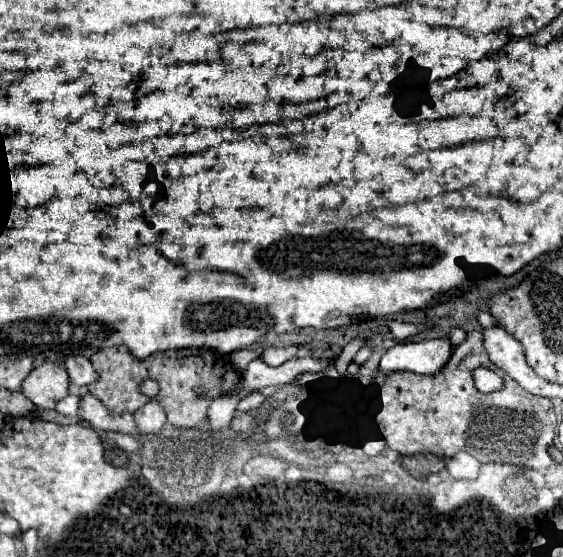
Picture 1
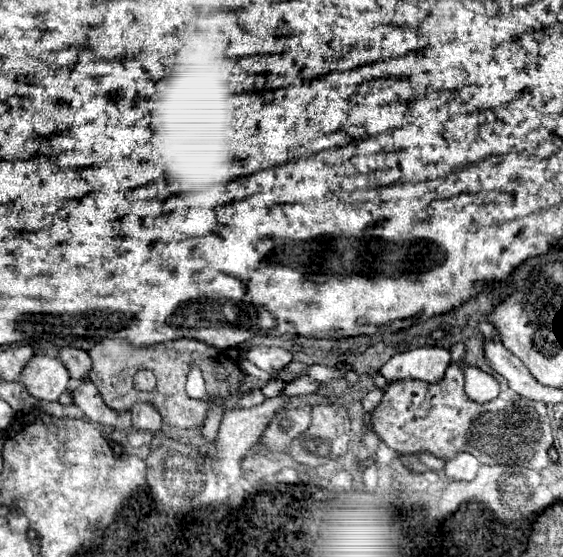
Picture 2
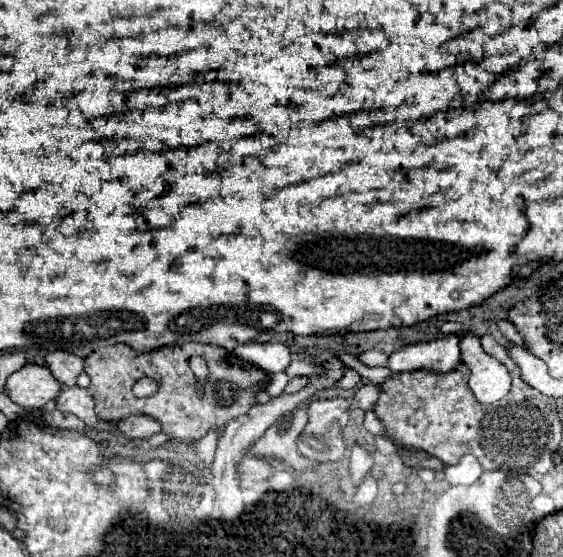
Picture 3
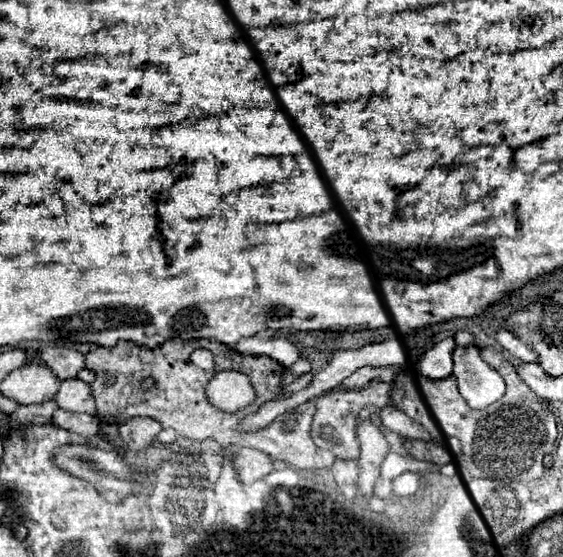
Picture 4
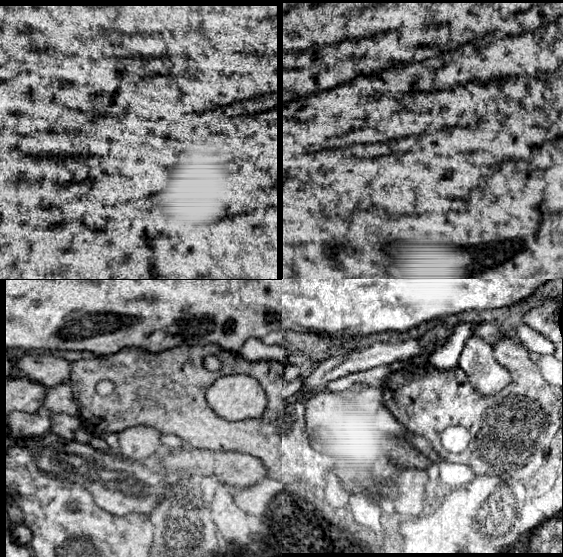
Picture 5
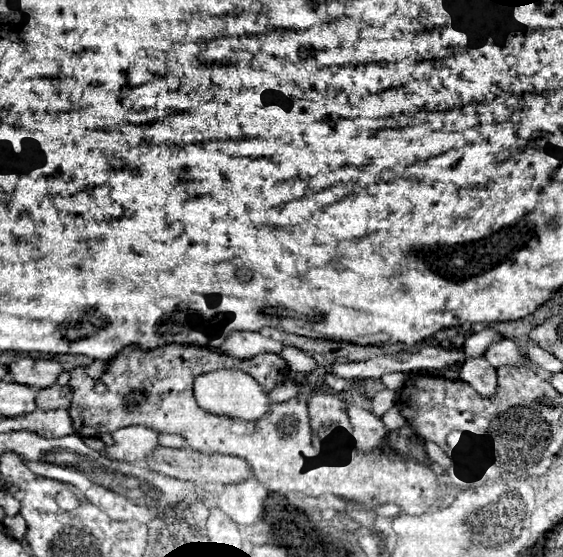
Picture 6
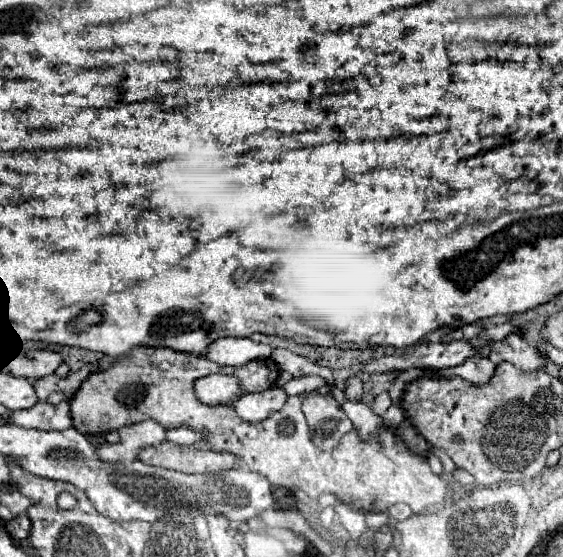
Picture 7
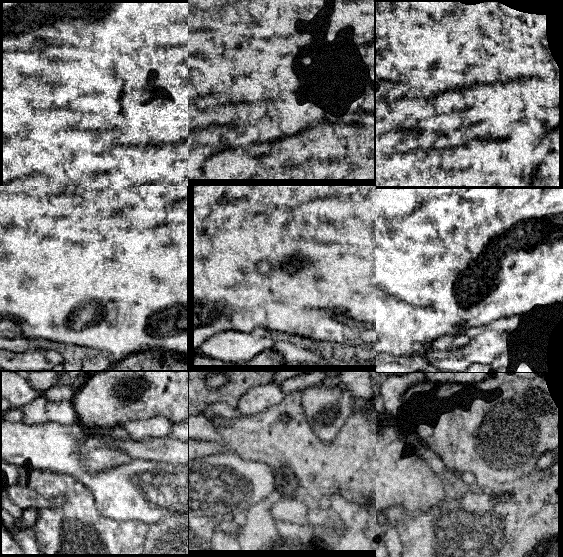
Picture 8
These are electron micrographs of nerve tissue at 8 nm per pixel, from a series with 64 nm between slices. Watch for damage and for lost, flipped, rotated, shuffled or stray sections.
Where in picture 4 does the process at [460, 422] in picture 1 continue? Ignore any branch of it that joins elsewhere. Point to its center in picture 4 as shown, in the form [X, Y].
[507, 441]

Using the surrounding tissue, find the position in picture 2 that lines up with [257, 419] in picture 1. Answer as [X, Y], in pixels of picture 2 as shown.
[254, 418]

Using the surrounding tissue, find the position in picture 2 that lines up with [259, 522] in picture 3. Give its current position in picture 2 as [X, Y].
[259, 518]

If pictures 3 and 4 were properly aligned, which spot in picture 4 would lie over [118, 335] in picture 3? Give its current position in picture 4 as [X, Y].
[124, 332]

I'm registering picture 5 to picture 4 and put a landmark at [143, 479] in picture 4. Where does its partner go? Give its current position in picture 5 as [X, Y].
[143, 483]

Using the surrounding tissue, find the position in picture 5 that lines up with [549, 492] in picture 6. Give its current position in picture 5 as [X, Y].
[537, 493]

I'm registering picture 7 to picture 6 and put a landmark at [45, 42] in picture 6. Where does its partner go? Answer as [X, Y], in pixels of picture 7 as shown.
[43, 41]

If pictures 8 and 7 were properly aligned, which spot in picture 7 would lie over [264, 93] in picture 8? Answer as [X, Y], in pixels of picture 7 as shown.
[266, 100]

